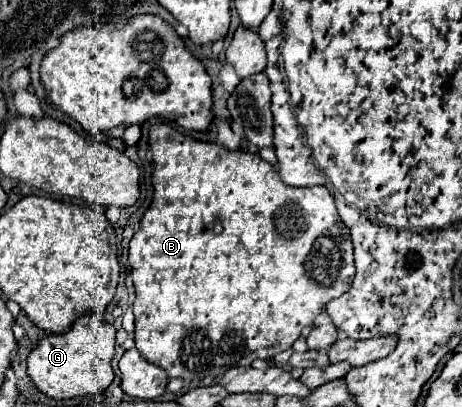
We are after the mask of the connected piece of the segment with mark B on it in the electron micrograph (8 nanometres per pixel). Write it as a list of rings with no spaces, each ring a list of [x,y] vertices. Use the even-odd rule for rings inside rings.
[[[153,124],[149,130],[149,146],[153,152],[153,188],[155,196],[141,220],[141,228],[135,232],[129,244],[129,264],[133,274],[133,284],[137,298],[133,302],[135,314],[135,344],[137,350],[145,356],[147,362],[163,368],[169,378],[183,378],[189,382],[203,380],[207,376],[217,378],[223,376],[225,370],[233,366],[251,366],[257,358],[273,358],[275,354],[293,346],[293,342],[301,336],[303,328],[313,326],[313,320],[323,312],[325,304],[333,298],[339,298],[351,288],[355,266],[353,266],[353,244],[349,230],[341,224],[335,200],[325,186],[313,188],[291,188],[283,184],[279,172],[261,160],[257,154],[249,154],[247,150],[225,150],[217,144],[199,142],[191,136],[181,134],[169,124]]]

